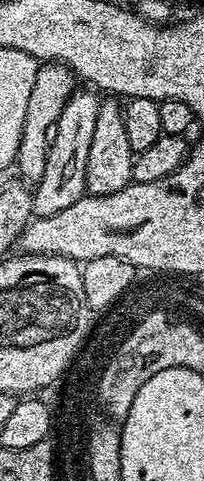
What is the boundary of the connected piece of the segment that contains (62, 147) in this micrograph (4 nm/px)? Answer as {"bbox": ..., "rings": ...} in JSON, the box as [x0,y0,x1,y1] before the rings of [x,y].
{"bbox":[31,88,102,217],"rings":[[[80,88],[69,98],[66,108],[62,108],[62,116],[58,116],[56,125],[50,134],[46,169],[42,171],[40,181],[35,183],[34,189],[31,191],[32,213],[35,217],[54,216],[54,212],[63,212],[64,209],[70,208],[70,204],[74,204],[78,199],[85,197],[86,159],[90,156],[90,140],[94,136],[94,124],[98,121],[98,108],[101,101],[102,98],[99,93],[88,88]]]}

